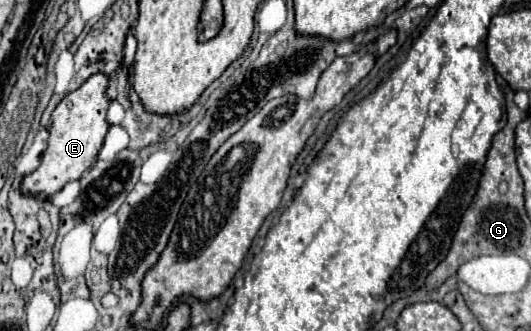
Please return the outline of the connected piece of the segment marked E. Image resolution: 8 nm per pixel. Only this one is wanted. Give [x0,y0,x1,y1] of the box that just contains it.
[21,72,111,198]

